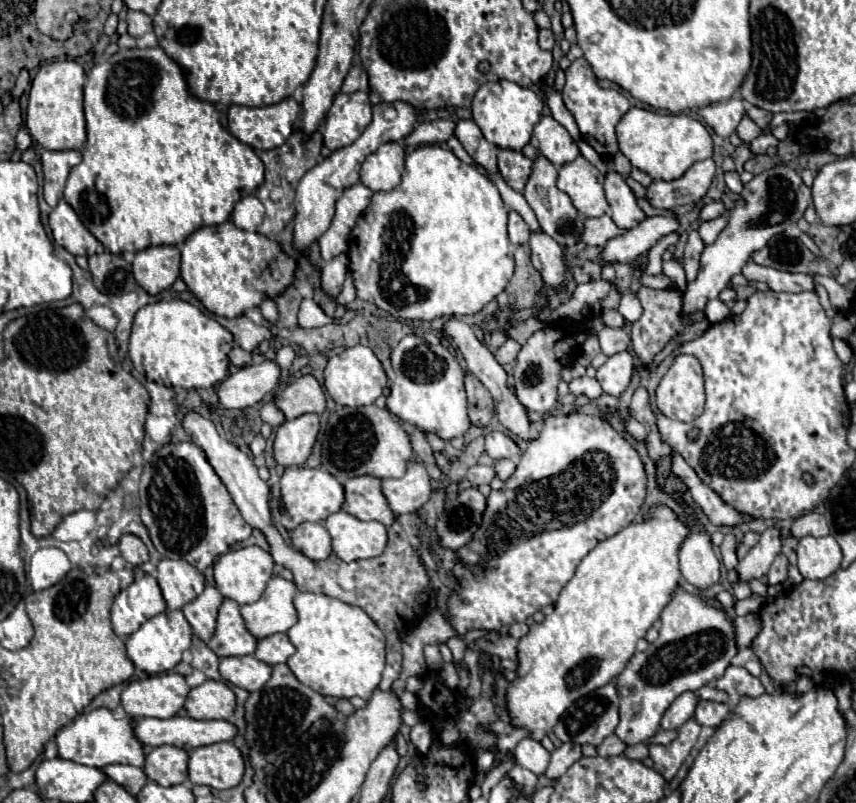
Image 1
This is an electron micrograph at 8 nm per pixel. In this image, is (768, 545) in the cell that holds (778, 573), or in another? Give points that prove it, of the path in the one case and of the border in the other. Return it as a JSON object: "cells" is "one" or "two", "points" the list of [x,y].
{"cells":"two","points":[[765,579],[765,576],[767,575],[767,572],[770,570],[770,567],[772,566],[774,559],[781,552]]}

